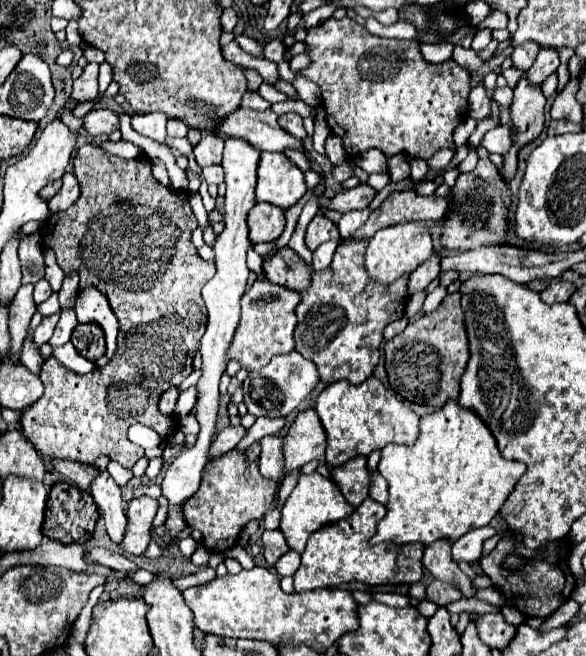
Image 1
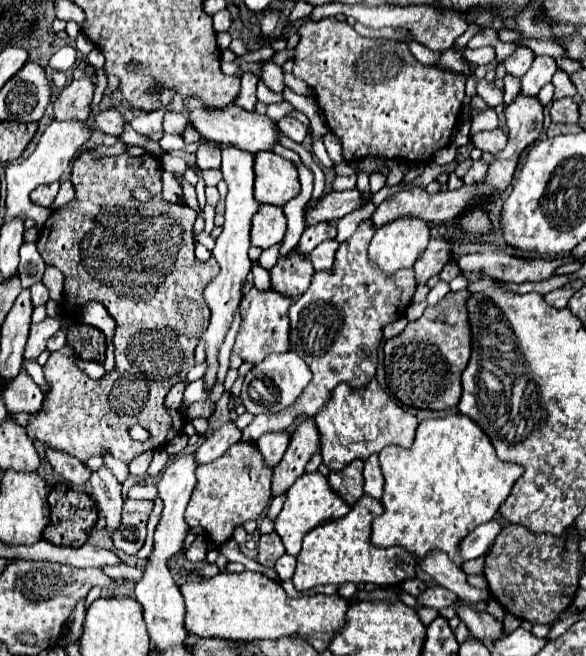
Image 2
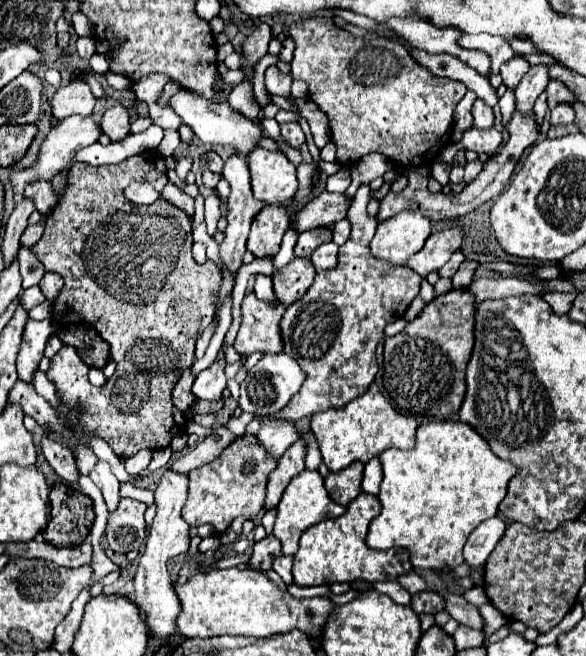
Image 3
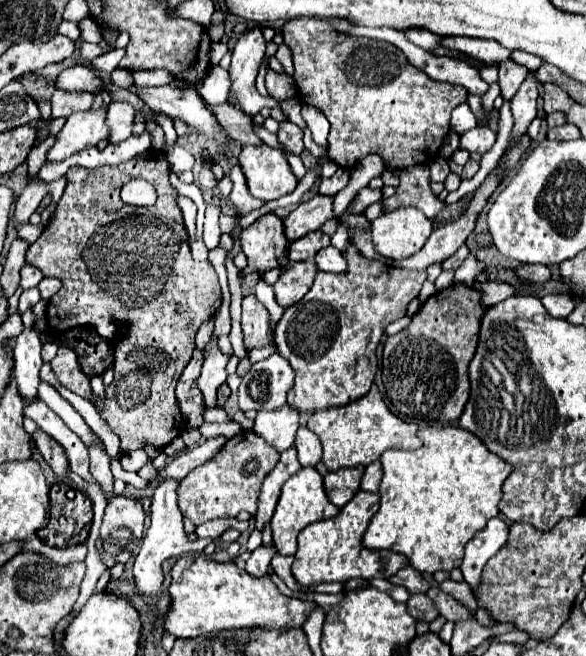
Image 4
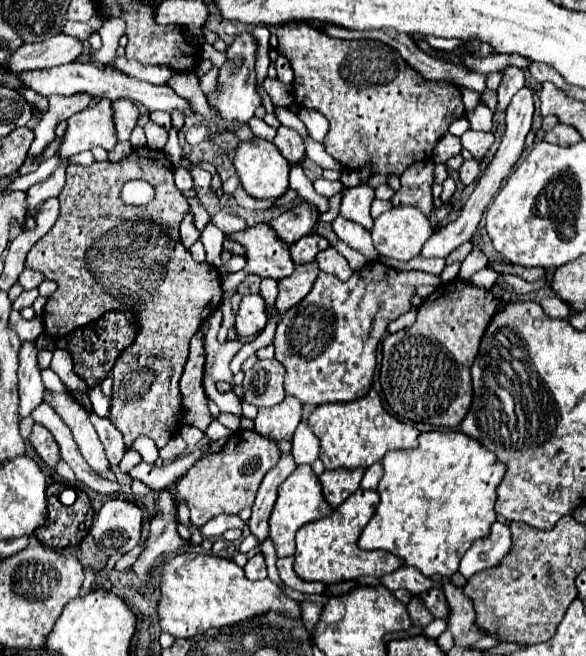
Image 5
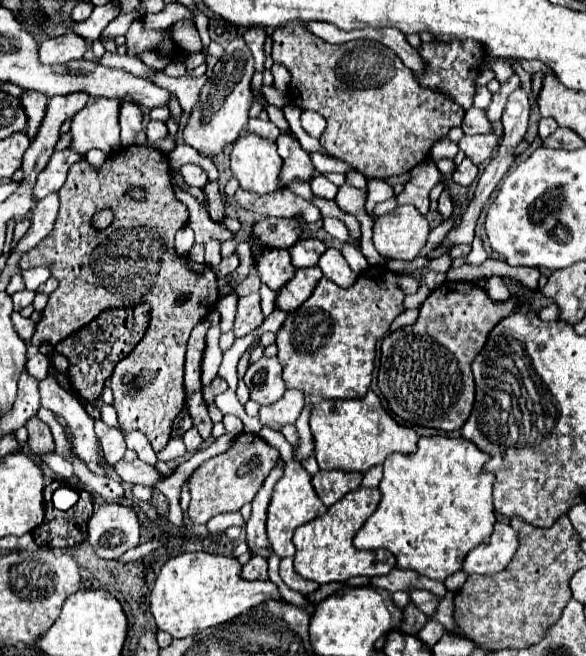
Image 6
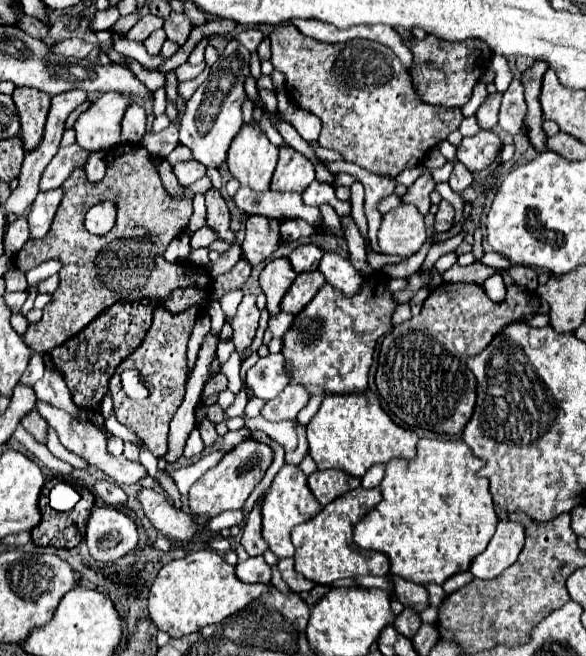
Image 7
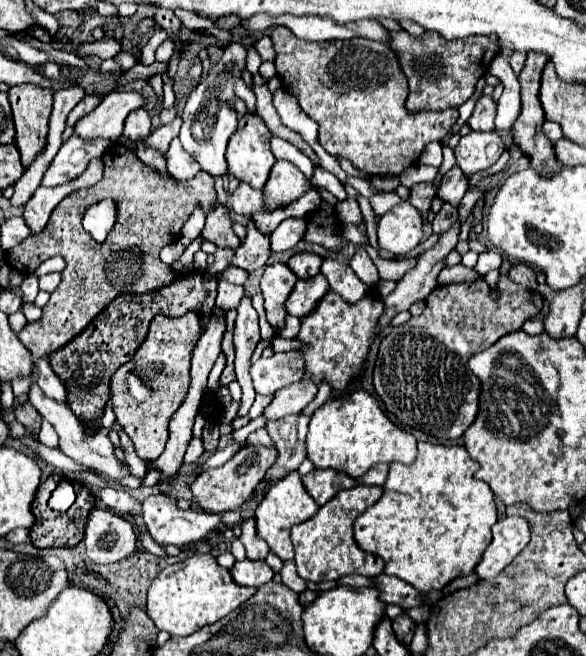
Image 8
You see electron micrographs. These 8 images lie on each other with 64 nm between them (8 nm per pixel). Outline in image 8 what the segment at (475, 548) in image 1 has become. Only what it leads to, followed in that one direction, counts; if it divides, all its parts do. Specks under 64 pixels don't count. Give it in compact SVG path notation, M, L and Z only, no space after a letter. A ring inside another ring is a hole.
M506 516L500 518L492 528L492 542L482 554L482 560L474 568L474 574L480 580L496 578L508 562L512 562L524 546L530 542L530 526L520 516Z

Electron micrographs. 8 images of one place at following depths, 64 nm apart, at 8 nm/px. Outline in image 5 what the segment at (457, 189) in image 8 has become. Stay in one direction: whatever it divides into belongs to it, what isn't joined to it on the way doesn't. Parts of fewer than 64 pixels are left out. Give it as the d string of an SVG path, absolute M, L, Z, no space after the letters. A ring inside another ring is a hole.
M466 160L458 172L460 180L476 180L480 174L480 164L476 160Z

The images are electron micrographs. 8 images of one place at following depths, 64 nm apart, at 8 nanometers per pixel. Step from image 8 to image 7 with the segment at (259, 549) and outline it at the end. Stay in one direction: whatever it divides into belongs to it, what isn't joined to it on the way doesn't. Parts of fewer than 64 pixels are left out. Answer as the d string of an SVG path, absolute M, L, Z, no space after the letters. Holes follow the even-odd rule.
M264 494L258 498L252 512L248 514L246 524L244 524L244 532L242 532L242 540L240 540L240 544L244 546L244 550L250 556L258 556L258 554L264 554L268 550L268 544L262 538L262 512L260 512L262 500L264 500Z

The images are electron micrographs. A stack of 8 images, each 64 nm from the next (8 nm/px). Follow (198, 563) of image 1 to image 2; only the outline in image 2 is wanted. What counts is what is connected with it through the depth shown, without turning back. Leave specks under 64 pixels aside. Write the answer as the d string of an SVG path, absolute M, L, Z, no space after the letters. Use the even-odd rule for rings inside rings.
M200 535L197 536L185 555L189 561L197 563L205 560L207 552L206 538Z

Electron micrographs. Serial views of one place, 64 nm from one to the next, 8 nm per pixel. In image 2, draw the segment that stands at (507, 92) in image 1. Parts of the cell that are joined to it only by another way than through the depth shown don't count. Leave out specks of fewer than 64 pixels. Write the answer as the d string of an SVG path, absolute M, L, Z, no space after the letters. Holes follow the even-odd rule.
M482 80L482 82L478 82L478 88L476 88L476 90L478 90L478 94L486 100L488 106L492 106L492 108L504 106L504 90L502 90L502 88L496 88L494 84Z

